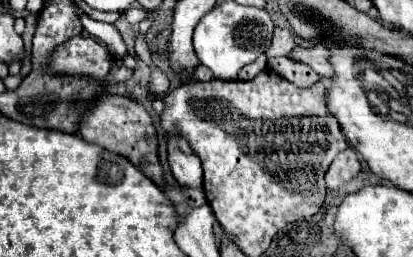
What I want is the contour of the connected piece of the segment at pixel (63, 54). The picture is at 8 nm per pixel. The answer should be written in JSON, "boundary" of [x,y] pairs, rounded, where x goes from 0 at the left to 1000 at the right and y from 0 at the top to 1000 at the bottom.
{"boundary":[[[184,140],[136,187],[126,233],[136,288],[208,288],[252,311],[266,280],[271,233],[247,171],[218,140]]]}

